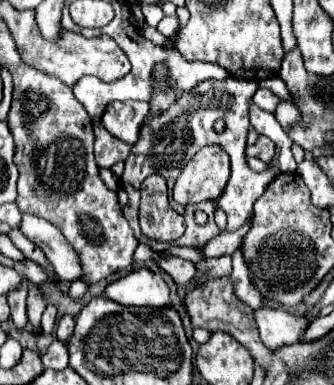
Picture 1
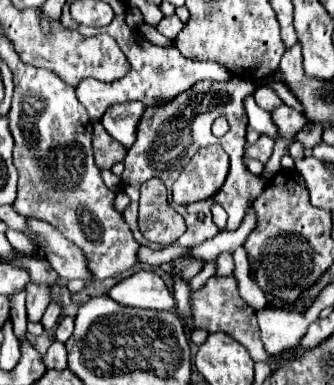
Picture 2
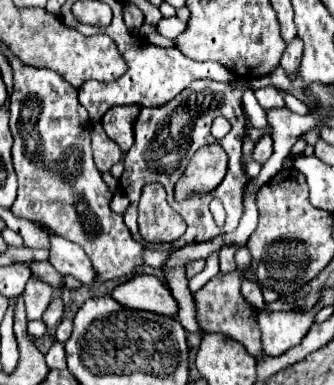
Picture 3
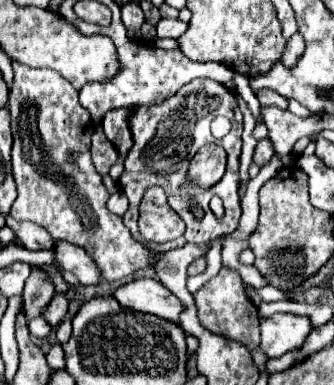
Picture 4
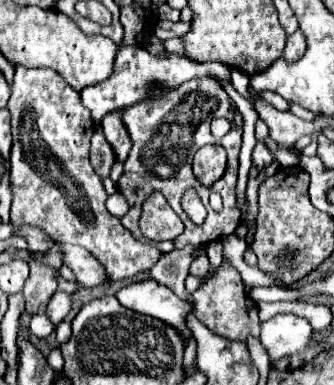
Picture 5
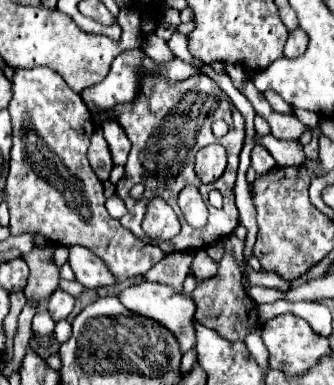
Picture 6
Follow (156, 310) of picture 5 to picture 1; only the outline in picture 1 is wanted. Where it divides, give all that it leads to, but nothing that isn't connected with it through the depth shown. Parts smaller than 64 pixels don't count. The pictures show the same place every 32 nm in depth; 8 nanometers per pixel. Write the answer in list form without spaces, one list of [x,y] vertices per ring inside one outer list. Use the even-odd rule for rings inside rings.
[[[134,268],[134,272],[108,284],[104,296],[124,306],[170,306],[166,282],[150,268]]]

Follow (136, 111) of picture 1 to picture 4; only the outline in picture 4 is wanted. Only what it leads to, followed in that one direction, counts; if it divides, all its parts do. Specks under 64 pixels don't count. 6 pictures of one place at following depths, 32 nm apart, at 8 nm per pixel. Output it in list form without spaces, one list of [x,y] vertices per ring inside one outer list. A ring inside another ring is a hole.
[[[114,108],[112,112],[106,112],[104,120],[102,120],[102,128],[104,134],[108,136],[108,140],[112,140],[116,144],[116,148],[120,150],[120,156],[124,158],[132,146],[132,132],[128,130],[128,116],[132,114],[132,108]]]

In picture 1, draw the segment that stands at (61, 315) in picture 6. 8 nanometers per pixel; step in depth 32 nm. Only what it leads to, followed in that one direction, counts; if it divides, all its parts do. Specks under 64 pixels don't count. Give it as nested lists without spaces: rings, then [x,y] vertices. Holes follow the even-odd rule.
[[[46,306],[42,316],[42,334],[52,334],[56,326],[56,306]]]

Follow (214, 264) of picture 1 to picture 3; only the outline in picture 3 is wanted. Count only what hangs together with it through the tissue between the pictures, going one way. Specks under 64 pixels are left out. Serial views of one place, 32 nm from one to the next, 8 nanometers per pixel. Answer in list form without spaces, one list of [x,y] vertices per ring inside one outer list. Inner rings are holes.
[[[224,248],[220,252],[220,272],[232,272],[236,268],[234,252],[236,252],[236,248]]]

